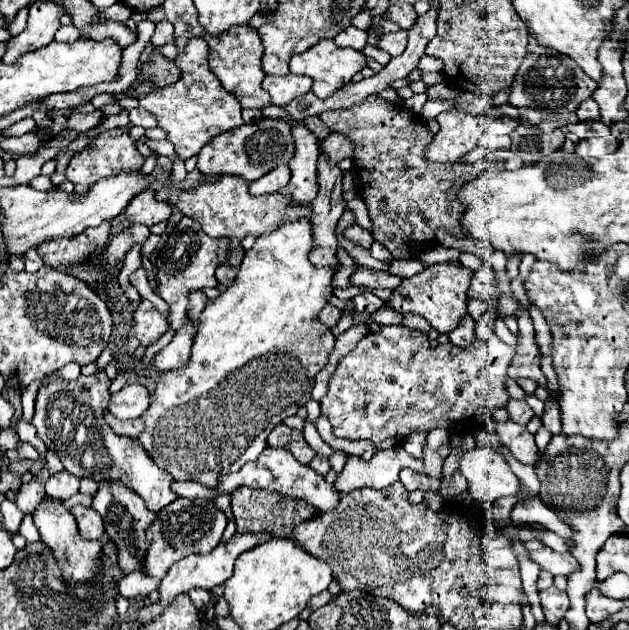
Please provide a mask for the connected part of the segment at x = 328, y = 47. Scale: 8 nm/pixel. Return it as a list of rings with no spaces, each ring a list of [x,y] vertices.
[[[321,40],[303,54],[295,54],[289,62],[293,74],[313,78],[311,92],[325,98],[349,82],[365,68],[365,56],[359,50],[337,48],[333,40]]]

